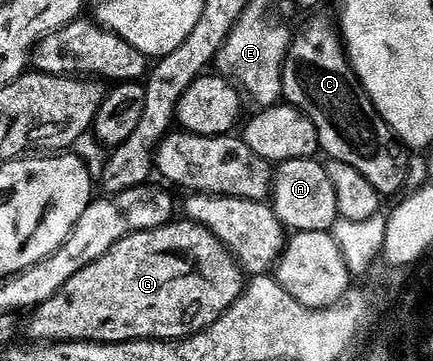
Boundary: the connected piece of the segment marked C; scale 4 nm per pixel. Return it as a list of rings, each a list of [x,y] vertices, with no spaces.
[[[311,19],[304,25],[303,31],[294,32],[291,48],[287,51],[287,59],[283,62],[283,99],[292,107],[296,107],[319,130],[319,146],[322,154],[328,160],[345,165],[353,165],[373,189],[377,189],[380,197],[395,195],[402,188],[406,188],[408,156],[405,148],[395,134],[391,132],[391,126],[379,116],[373,101],[363,92],[363,86],[355,77],[355,71],[347,62],[347,53],[343,46],[343,40],[336,28],[327,19]]]

